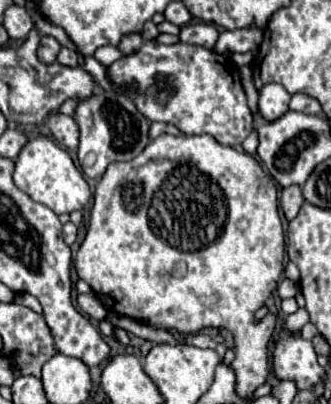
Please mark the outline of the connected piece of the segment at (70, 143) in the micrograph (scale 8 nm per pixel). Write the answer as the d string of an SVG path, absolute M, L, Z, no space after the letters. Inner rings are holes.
M54 112L48 116L46 120L52 136L68 150L76 150L78 148L78 128L76 122L72 120L72 116L64 116L60 112Z

